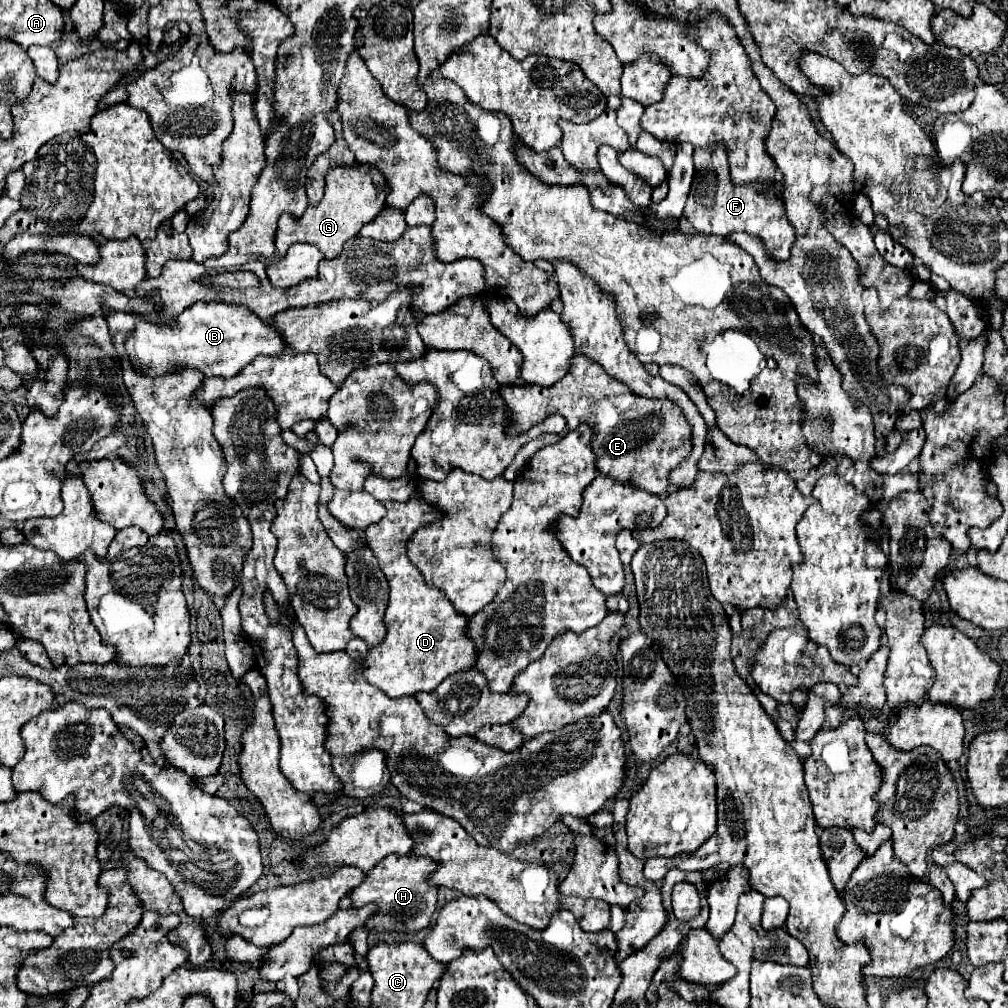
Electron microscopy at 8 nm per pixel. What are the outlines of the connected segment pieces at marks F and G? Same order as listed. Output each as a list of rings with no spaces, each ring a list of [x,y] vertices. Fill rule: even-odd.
[[[723,146],[695,148],[695,178],[685,204],[685,216],[701,234],[729,236],[733,232],[745,232],[757,236],[771,260],[789,260],[789,250],[795,238],[795,230],[785,216],[783,202],[777,192],[761,192],[761,186],[733,186],[729,178],[729,164]]]
[[[357,166],[357,168],[333,168],[327,174],[327,186],[325,196],[319,206],[307,206],[301,218],[293,218],[289,214],[283,214],[279,218],[279,228],[275,236],[275,256],[271,258],[259,258],[265,266],[271,266],[279,262],[287,250],[297,242],[307,242],[317,246],[325,258],[335,258],[343,244],[349,238],[355,238],[363,224],[371,222],[379,210],[385,206],[385,180],[381,178],[379,170],[369,166]]]

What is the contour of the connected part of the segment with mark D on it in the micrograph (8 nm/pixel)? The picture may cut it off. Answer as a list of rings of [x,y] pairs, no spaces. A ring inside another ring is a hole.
[[[413,496],[409,502],[387,502],[385,508],[385,518],[365,530],[365,540],[375,552],[389,584],[389,604],[383,616],[387,632],[379,644],[369,648],[361,666],[367,682],[379,686],[389,698],[401,698],[431,692],[447,676],[473,668],[473,654],[477,654],[477,650],[473,650],[473,642],[461,638],[461,626],[465,626],[467,618],[453,610],[441,590],[425,584],[425,578],[405,554],[407,538],[419,526],[437,520],[439,514],[419,496]]]

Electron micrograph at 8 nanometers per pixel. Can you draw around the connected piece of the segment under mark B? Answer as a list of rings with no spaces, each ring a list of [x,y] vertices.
[[[197,302],[167,324],[149,322],[145,318],[137,320],[125,340],[125,348],[131,364],[135,364],[143,376],[159,378],[189,366],[197,368],[203,376],[233,378],[259,354],[279,356],[283,352],[283,340],[273,326],[259,320],[245,306]]]

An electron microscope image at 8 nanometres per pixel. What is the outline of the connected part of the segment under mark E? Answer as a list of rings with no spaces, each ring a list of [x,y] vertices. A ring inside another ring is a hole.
[[[573,354],[569,370],[571,372],[567,372],[551,388],[543,388],[537,384],[501,386],[499,392],[505,400],[507,418],[509,418],[507,434],[511,438],[525,434],[531,426],[535,426],[537,422],[543,422],[551,414],[561,414],[567,420],[569,430],[575,430],[581,424],[591,426],[591,430],[593,430],[591,448],[595,454],[595,464],[597,464],[599,474],[611,476],[619,482],[629,482],[633,488],[641,488],[651,494],[663,494],[669,488],[669,480],[667,480],[669,470],[677,468],[691,454],[691,430],[689,430],[689,424],[685,422],[685,416],[681,414],[681,410],[677,410],[677,406],[673,406],[673,402],[669,402],[669,400],[653,400],[653,398],[643,398],[643,396],[633,394],[625,384],[609,378],[609,374],[605,374],[605,370],[601,370],[601,366],[597,366],[597,362],[593,362],[585,356]],[[519,418],[521,418],[523,430],[515,428]]]

